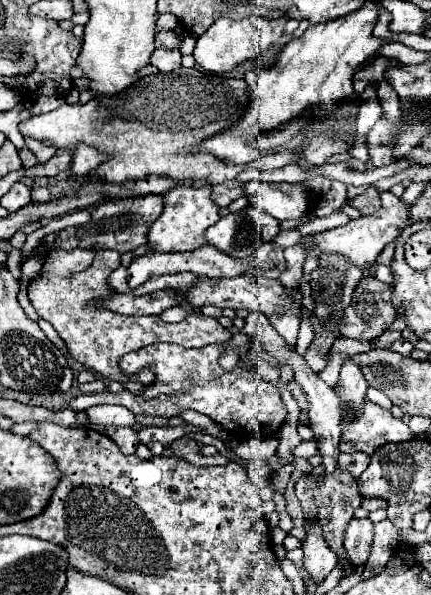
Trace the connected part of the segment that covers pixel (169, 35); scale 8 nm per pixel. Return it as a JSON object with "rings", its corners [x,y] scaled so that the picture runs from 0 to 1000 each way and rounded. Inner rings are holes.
{"rings":[[[383,52],[383,55],[364,55],[364,66],[360,66],[360,76],[364,79],[397,79],[397,82],[415,82],[415,69],[411,69],[411,59],[406,52]]]}

